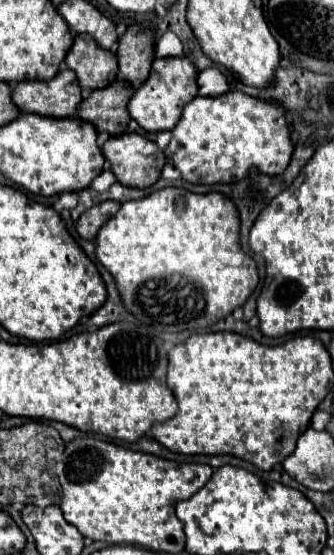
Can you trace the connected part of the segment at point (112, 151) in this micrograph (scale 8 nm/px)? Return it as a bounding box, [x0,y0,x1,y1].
[103,134,167,186]

